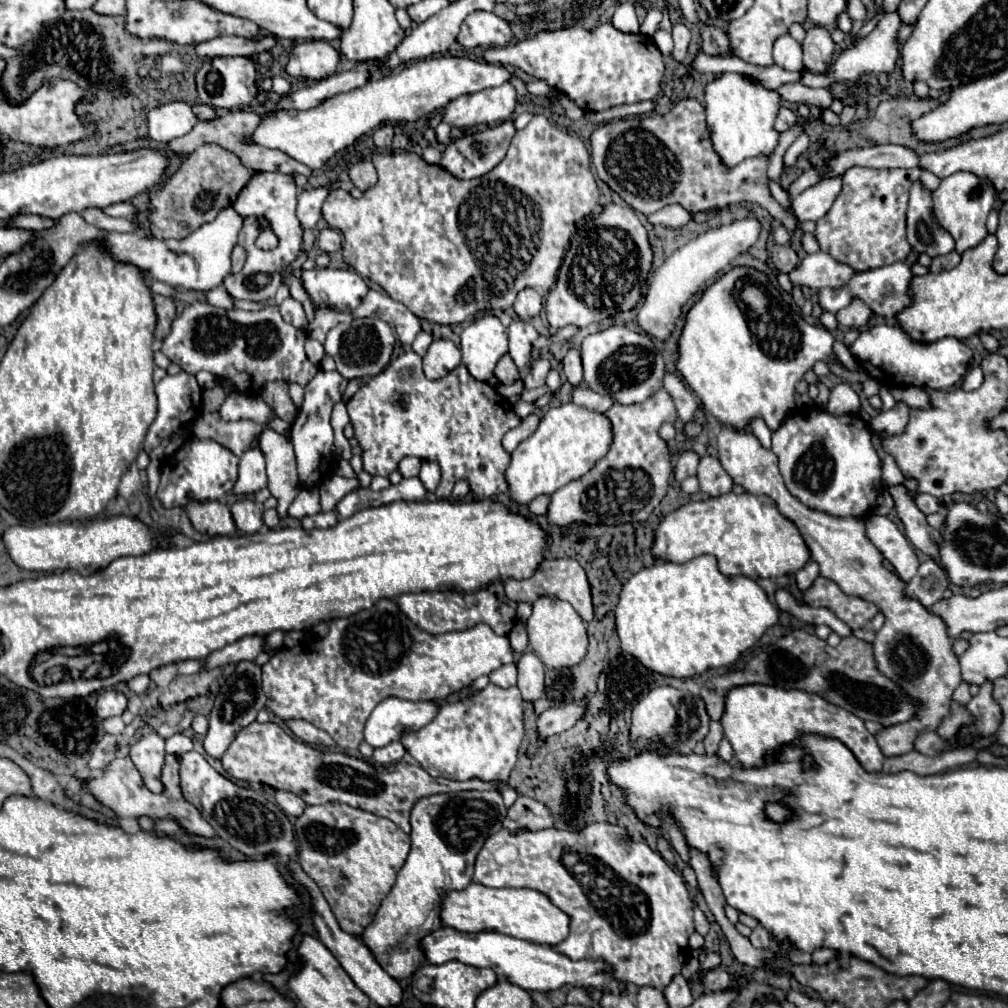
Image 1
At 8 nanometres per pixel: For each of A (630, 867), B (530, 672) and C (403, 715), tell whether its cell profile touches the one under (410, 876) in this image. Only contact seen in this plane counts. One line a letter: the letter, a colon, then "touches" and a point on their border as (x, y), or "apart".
A: touches (479, 851)
B: apart
C: apart

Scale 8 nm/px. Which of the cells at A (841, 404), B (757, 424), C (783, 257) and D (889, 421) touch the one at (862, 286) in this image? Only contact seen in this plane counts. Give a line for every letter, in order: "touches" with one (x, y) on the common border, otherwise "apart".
A: apart
B: apart
C: apart
D: apart

